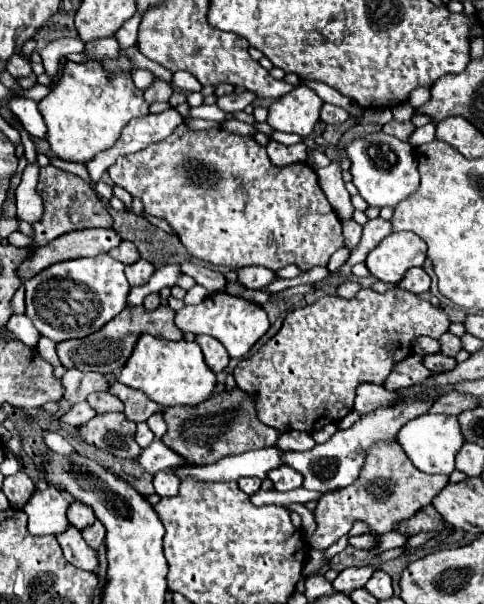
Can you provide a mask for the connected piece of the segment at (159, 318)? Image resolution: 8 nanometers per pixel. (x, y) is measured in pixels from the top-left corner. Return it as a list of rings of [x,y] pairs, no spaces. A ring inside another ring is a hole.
[[[160,304],[156,310],[146,310],[144,306],[134,306],[134,308],[126,306],[126,310],[122,310],[122,314],[118,314],[118,318],[114,318],[114,322],[108,322],[102,330],[98,330],[86,338],[80,338],[80,340],[60,342],[56,352],[58,352],[64,368],[112,374],[126,364],[126,360],[130,358],[130,354],[142,334],[152,334],[152,336],[164,338],[164,340],[182,340],[182,332],[174,324],[174,314],[176,312],[168,304]]]

